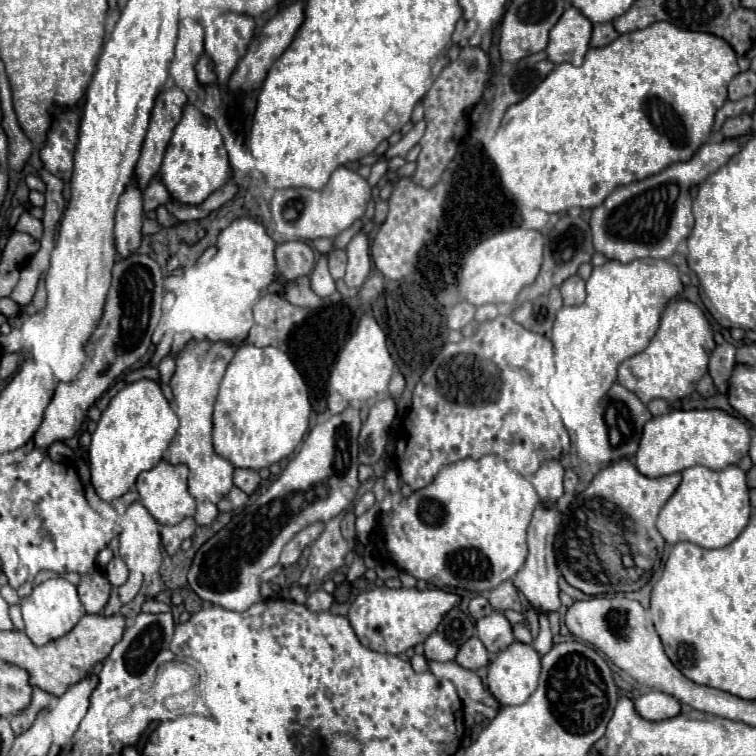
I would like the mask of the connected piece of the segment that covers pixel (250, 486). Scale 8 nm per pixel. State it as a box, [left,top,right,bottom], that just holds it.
[234,470,260,494]

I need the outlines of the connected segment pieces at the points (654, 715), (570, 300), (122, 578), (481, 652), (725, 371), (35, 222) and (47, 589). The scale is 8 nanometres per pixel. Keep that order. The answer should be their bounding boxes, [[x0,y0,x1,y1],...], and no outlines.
[[634,692,680,722],[560,276,586,306],[104,556,128,588],[456,636,488,670],[708,342,736,394],[14,212,40,238],[20,578,82,646]]

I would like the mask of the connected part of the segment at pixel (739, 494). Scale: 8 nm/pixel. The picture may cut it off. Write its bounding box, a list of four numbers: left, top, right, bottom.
[656,466,752,548]

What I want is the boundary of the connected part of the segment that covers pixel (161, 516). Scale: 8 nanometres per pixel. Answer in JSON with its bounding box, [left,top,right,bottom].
[136,460,196,526]

